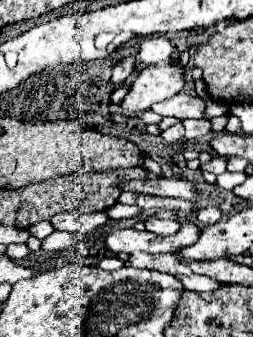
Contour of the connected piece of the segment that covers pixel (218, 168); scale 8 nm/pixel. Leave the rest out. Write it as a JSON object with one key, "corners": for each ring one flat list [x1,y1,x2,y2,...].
{"corners":[[214,156,208,163,201,164,199,168,213,174,223,174,227,170,227,160,221,156]]}

